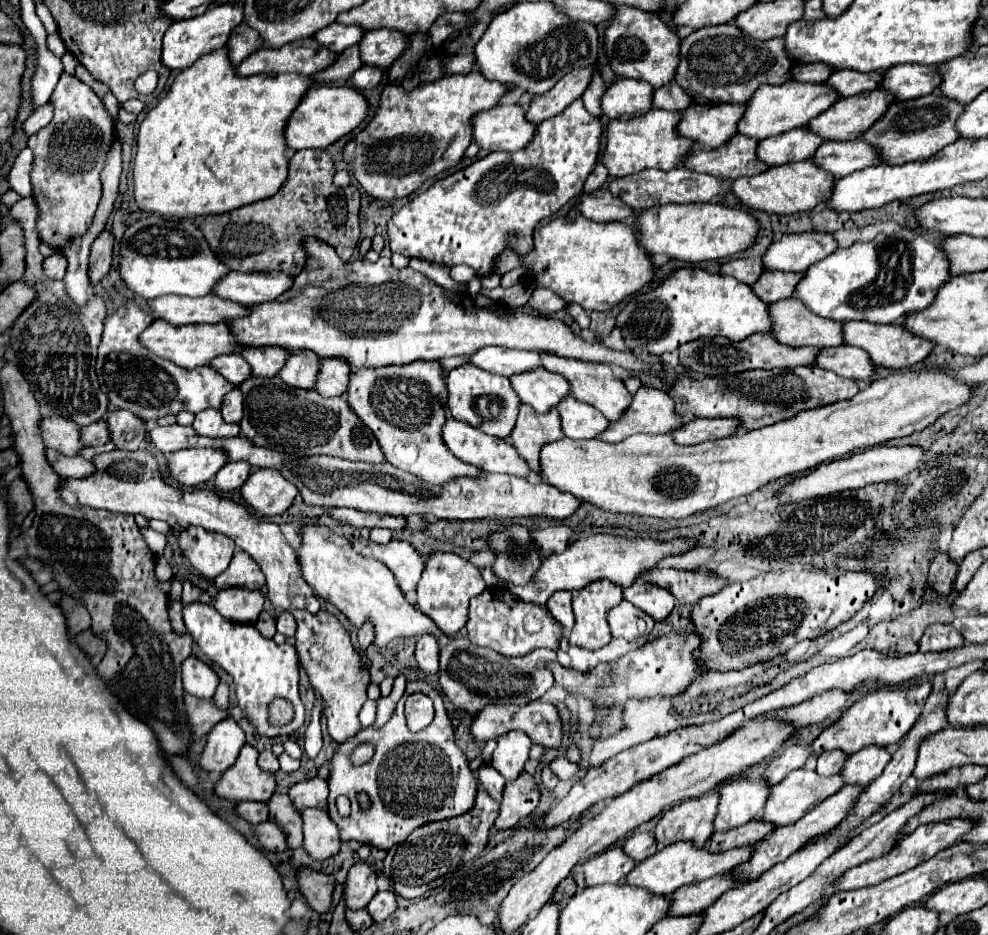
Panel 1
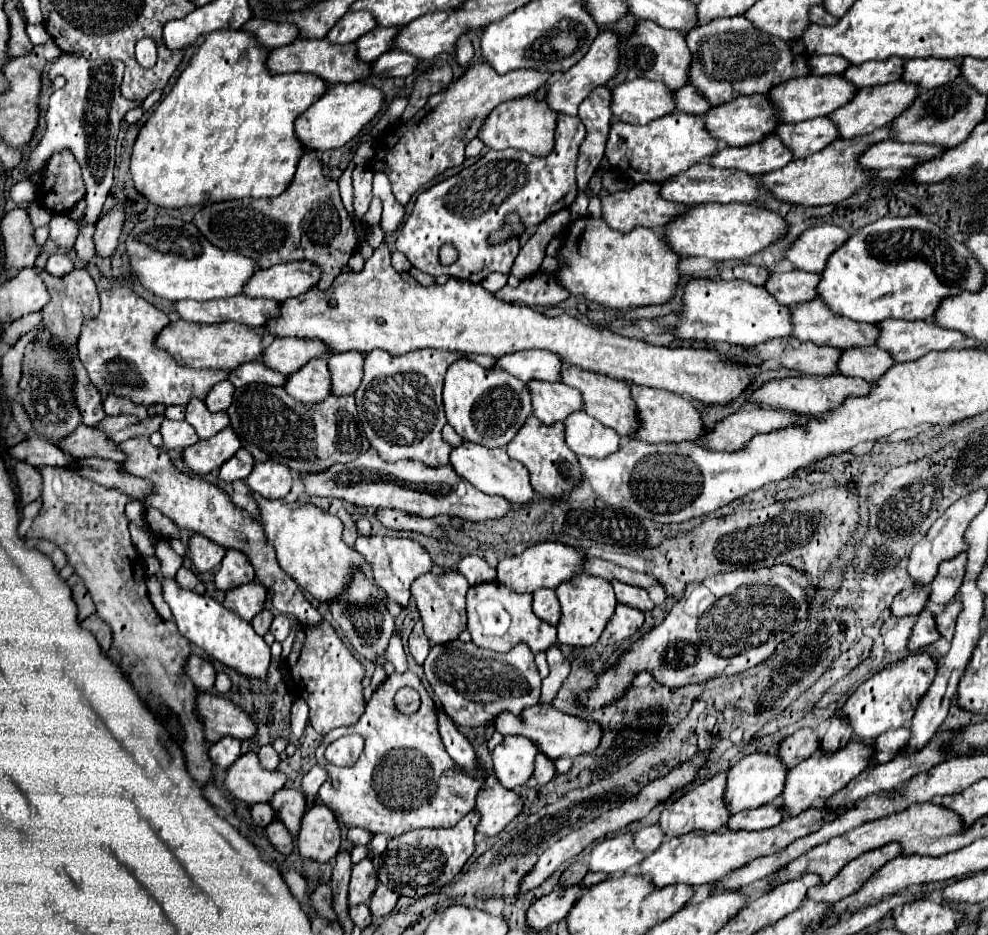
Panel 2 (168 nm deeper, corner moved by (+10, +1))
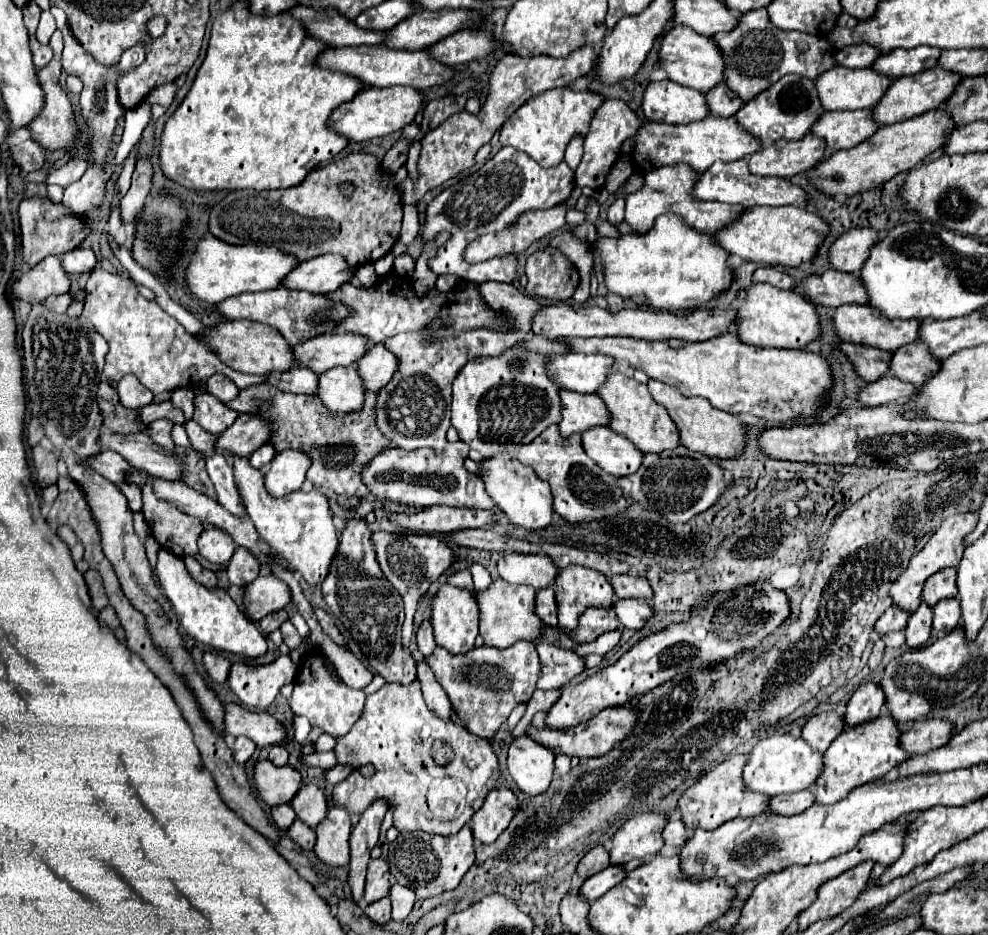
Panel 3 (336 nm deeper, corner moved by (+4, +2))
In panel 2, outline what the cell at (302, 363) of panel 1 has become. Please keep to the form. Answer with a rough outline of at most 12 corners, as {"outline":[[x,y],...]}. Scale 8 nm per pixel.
{"outline":[[310,361],[290,375],[286,393],[320,403],[332,393],[328,361]]}

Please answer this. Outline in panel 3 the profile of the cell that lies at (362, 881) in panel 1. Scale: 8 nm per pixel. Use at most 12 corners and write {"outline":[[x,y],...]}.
{"outline":[[370,860],[364,900],[372,904],[390,890],[384,860]]}

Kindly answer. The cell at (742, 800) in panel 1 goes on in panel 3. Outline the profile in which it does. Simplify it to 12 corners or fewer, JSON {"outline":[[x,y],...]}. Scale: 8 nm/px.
{"outline":[[788,734],[760,740],[742,770],[752,792],[806,790],[822,754]]}

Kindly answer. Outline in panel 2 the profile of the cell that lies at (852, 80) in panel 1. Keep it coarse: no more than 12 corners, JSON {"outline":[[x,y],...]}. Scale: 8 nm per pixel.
{"outline":[[902,57],[852,65],[844,77],[862,89],[898,81]]}

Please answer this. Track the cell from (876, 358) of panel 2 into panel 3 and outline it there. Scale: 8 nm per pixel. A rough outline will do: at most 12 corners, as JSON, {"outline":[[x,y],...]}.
{"outline":[[922,342],[892,354],[886,374],[918,386],[940,362]]}

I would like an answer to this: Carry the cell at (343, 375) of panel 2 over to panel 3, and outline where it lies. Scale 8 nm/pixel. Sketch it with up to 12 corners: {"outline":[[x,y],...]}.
{"outline":[[372,348],[356,362],[368,392],[378,392],[396,372],[398,360]]}

